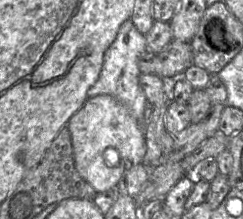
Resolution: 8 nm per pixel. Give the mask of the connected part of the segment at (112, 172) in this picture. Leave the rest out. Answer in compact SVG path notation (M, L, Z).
M101 94L88 97L81 108L70 118L69 128L74 165L79 175L98 193L116 189L121 177L133 166L142 163L146 152L144 129L129 110L110 95Z

